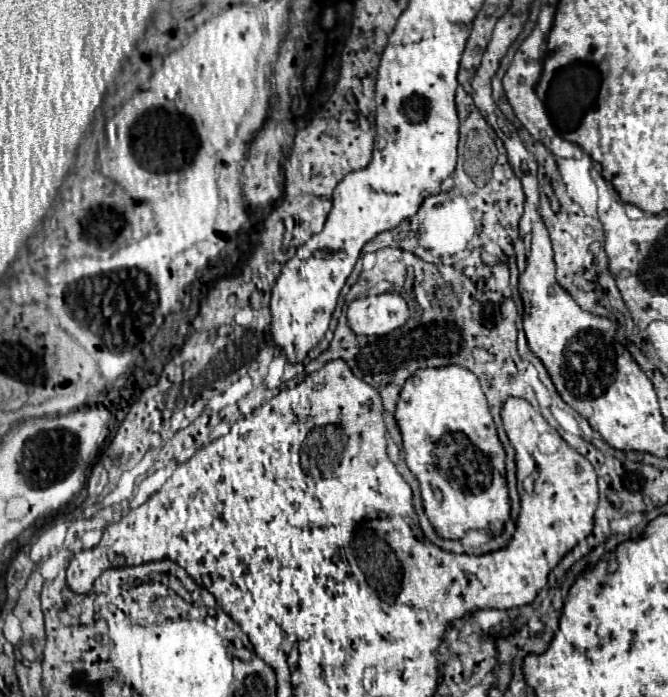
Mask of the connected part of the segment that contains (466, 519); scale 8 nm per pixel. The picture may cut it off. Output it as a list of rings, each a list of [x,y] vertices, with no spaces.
[[[462,366],[418,370],[406,380],[394,416],[402,432],[406,464],[420,482],[424,510],[438,536],[460,540],[468,530],[486,530],[494,536],[502,534],[504,524],[510,518],[506,452],[498,440],[488,400],[478,378]]]

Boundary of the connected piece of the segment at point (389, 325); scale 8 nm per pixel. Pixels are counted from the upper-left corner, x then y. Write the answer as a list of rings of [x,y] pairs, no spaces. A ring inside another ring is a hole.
[[[398,292],[364,296],[350,302],[346,312],[352,331],[358,335],[384,336],[408,322],[408,304]]]

